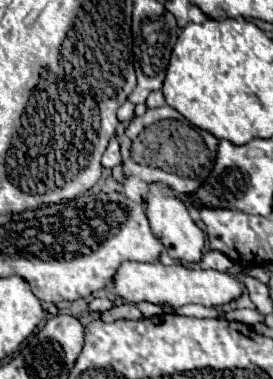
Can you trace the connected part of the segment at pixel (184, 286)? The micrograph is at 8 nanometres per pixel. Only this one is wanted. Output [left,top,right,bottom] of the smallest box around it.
[115,262,245,308]

